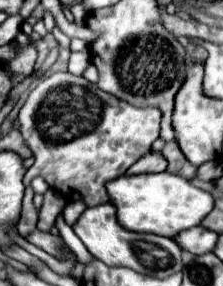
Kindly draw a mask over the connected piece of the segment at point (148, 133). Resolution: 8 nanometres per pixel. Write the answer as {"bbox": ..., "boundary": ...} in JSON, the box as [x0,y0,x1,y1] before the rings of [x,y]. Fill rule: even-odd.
{"bbox":[18,51,160,207],"boundary":[[[88,51],[72,53],[70,65],[68,65],[68,71],[72,75],[70,73],[52,73],[34,91],[30,91],[24,107],[20,109],[18,121],[20,121],[20,133],[34,155],[34,165],[26,171],[24,185],[28,187],[34,177],[42,177],[62,197],[66,197],[66,199],[82,197],[88,207],[94,207],[94,205],[102,205],[102,203],[110,201],[104,183],[126,173],[126,169],[132,163],[136,163],[142,155],[146,155],[152,149],[152,143],[160,135],[160,111],[154,107],[146,107],[146,109],[134,107],[110,93],[98,91],[84,77],[74,77],[74,75],[82,75],[84,69],[90,65],[88,55],[90,55]]]}

